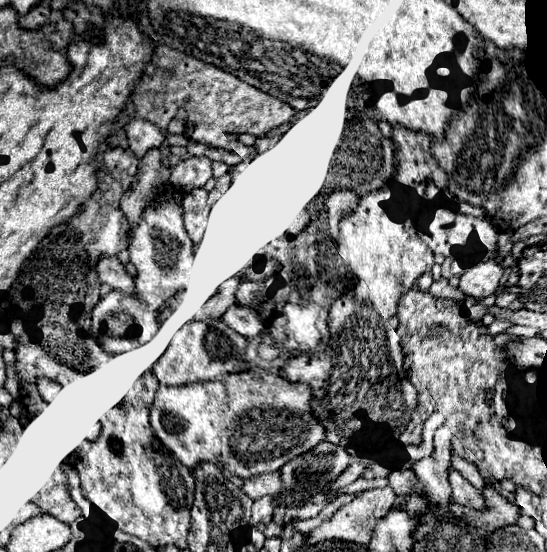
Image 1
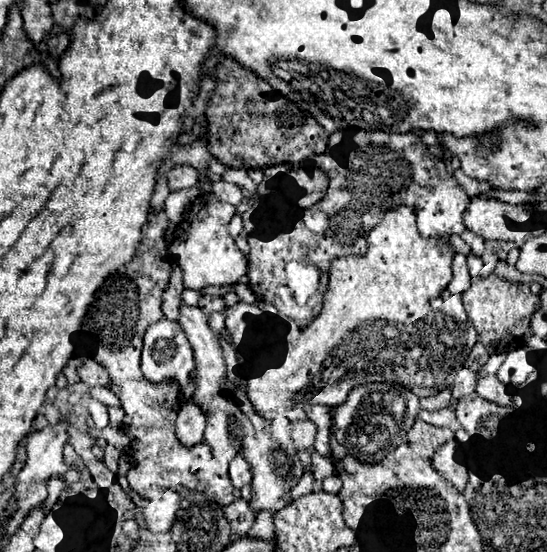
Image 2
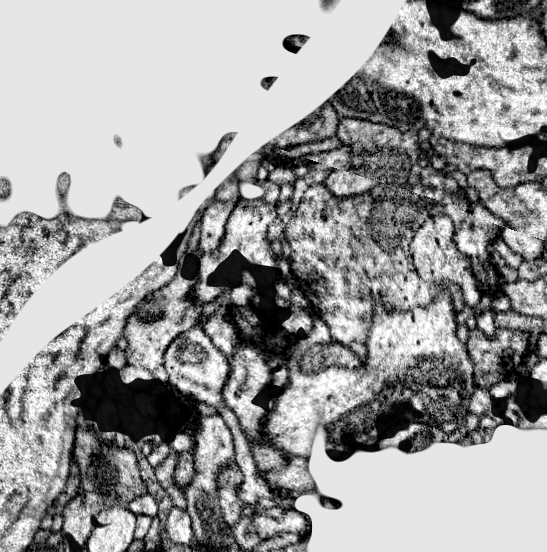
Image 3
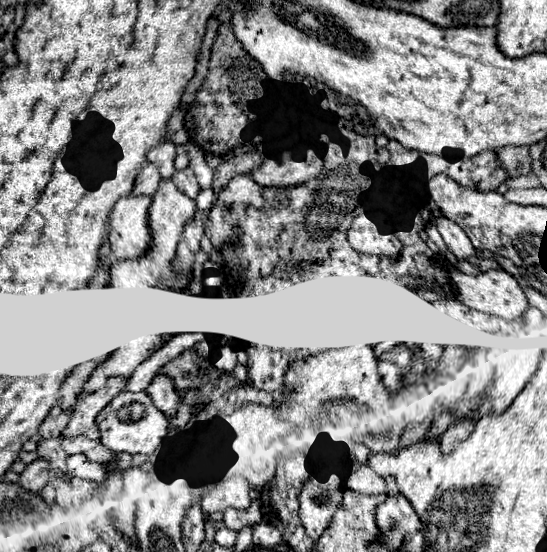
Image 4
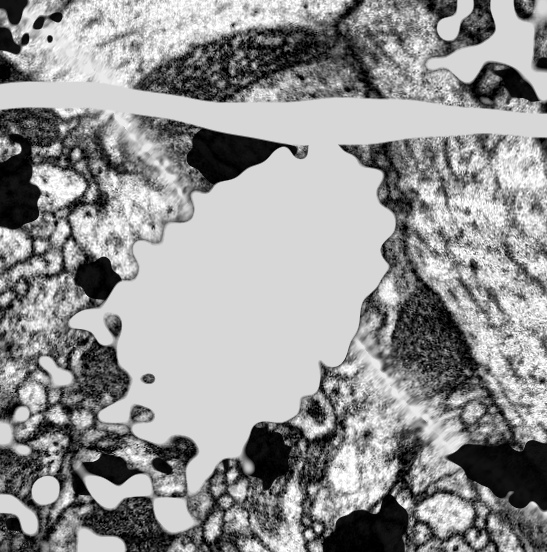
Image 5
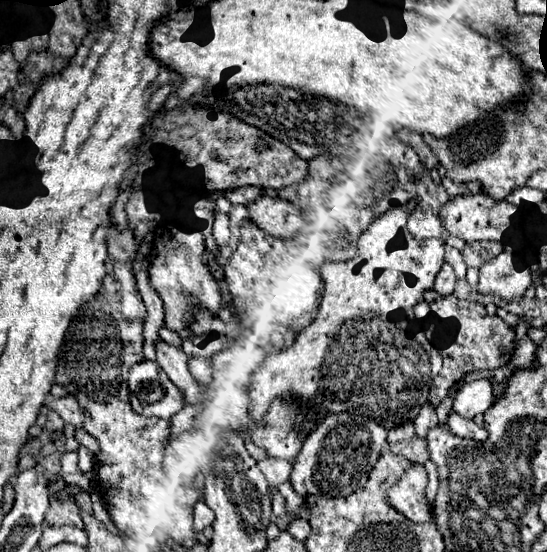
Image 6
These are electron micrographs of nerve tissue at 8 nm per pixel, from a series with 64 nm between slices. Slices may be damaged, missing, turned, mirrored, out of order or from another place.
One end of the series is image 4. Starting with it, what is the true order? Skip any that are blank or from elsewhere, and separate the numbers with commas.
4, 3, 2, 6, 5, 1

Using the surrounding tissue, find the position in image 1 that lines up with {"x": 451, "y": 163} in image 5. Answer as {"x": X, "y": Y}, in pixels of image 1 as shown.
{"x": 69, "y": 109}

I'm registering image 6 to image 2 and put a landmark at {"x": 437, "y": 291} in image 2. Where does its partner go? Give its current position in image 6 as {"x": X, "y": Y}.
{"x": 425, "y": 298}

